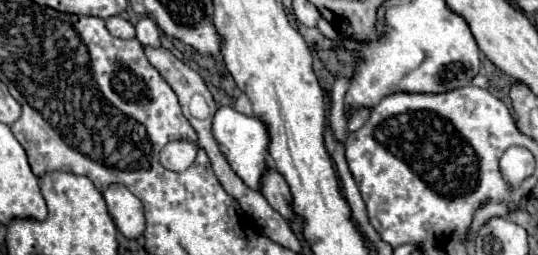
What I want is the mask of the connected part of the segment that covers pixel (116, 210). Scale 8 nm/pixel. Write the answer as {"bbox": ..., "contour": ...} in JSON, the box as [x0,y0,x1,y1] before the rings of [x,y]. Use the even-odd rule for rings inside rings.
{"bbox":[104,184,144,238],"contour":[[[110,184],[104,190],[108,212],[114,218],[116,228],[126,238],[140,238],[144,232],[144,208],[142,202],[122,184]]]}

